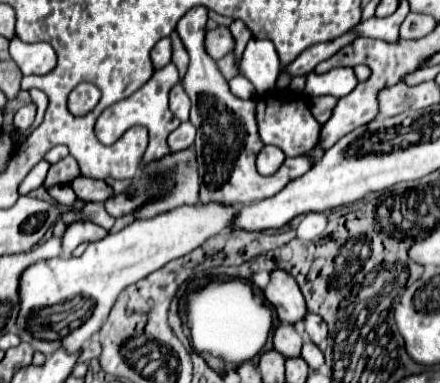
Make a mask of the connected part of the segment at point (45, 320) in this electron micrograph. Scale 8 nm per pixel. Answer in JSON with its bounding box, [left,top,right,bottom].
[16,202,238,356]

